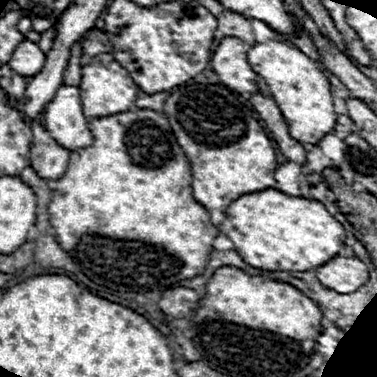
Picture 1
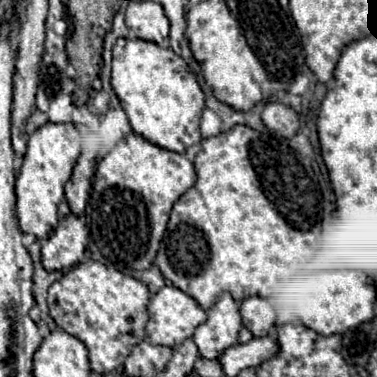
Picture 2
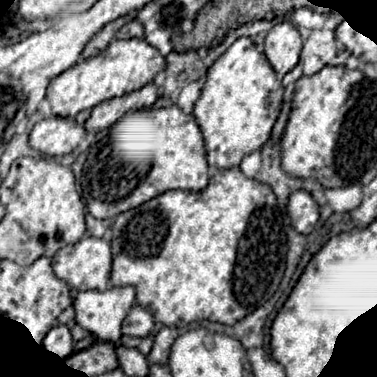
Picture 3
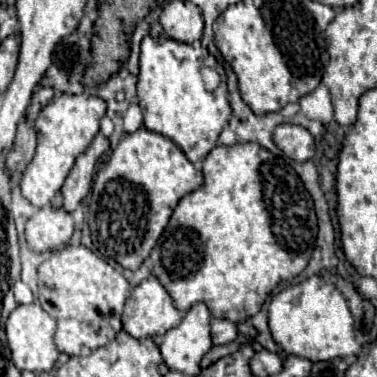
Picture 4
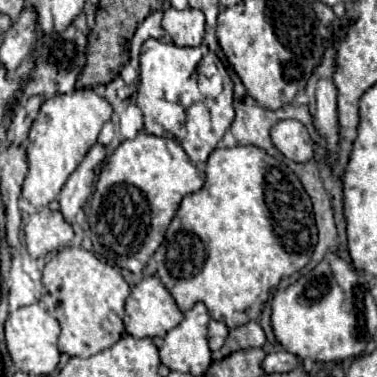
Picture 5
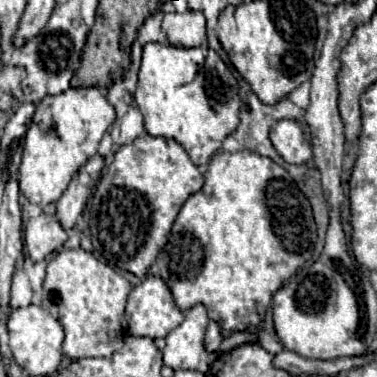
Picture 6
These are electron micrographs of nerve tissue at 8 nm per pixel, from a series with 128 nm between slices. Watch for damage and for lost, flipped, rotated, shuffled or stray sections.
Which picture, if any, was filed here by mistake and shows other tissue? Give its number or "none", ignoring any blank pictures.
none

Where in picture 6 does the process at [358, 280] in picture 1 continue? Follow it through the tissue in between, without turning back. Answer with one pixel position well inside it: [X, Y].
[184, 30]

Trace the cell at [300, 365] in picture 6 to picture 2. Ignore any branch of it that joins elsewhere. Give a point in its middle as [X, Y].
[235, 359]

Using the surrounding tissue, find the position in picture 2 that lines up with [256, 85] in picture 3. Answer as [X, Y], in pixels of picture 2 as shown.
[158, 69]

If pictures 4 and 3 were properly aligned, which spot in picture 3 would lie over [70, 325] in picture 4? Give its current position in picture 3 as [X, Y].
[12, 230]

